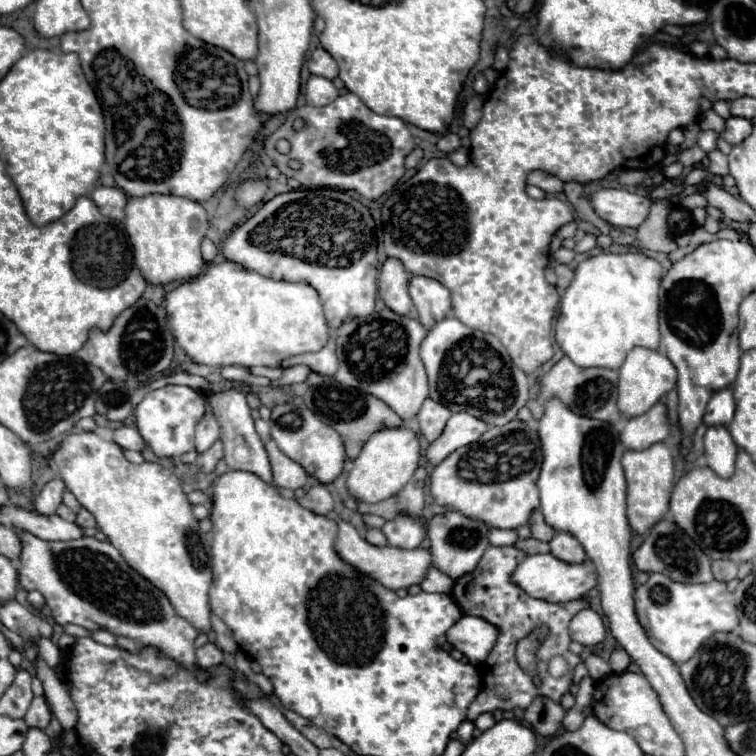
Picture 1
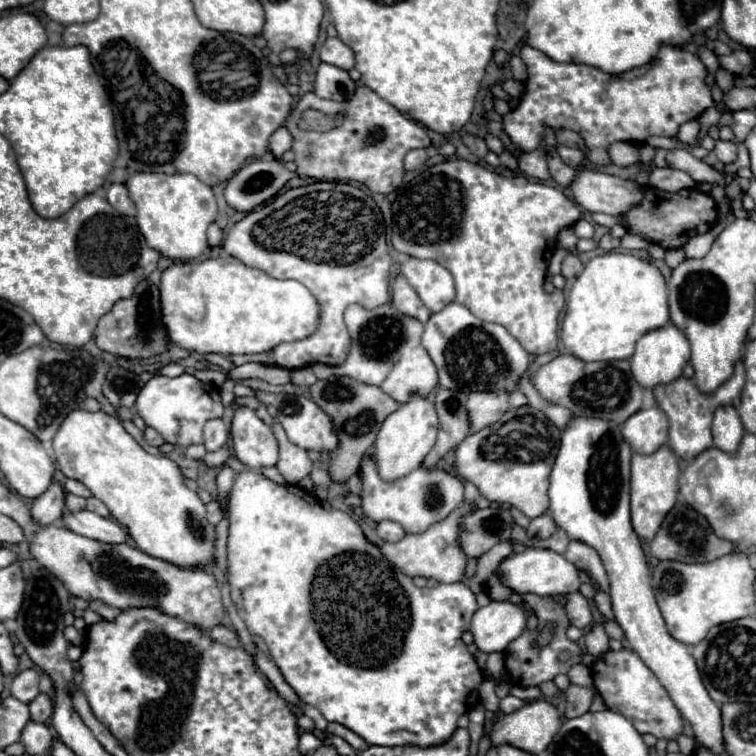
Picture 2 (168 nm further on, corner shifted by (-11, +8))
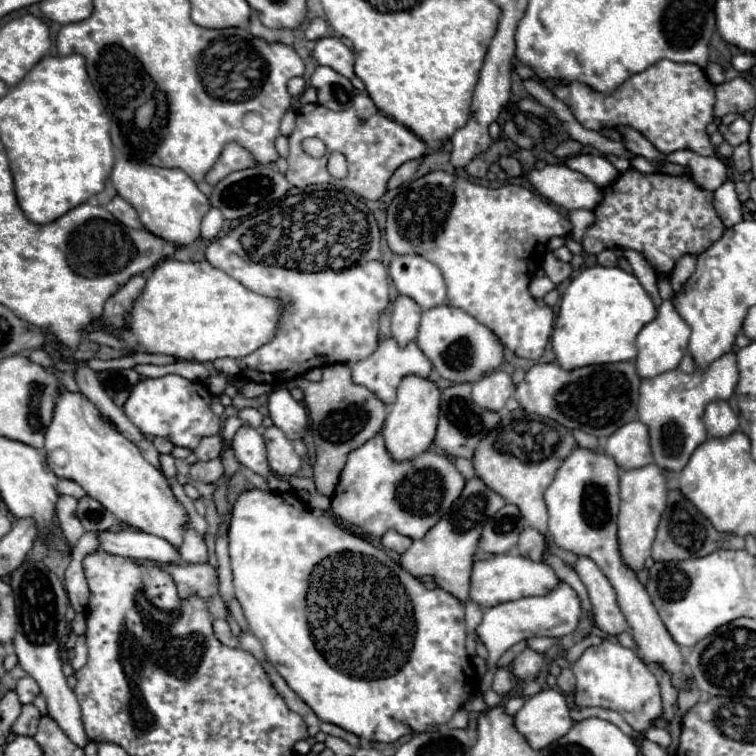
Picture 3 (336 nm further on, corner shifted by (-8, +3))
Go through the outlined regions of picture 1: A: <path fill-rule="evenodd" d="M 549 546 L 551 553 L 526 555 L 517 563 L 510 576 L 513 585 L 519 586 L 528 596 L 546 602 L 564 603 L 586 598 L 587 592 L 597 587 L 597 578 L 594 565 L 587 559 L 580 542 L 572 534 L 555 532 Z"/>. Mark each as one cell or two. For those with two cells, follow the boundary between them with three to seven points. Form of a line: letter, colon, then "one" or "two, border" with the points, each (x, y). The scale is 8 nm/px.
A: two, border (551, 552), (563, 562), (579, 563), (586, 559)

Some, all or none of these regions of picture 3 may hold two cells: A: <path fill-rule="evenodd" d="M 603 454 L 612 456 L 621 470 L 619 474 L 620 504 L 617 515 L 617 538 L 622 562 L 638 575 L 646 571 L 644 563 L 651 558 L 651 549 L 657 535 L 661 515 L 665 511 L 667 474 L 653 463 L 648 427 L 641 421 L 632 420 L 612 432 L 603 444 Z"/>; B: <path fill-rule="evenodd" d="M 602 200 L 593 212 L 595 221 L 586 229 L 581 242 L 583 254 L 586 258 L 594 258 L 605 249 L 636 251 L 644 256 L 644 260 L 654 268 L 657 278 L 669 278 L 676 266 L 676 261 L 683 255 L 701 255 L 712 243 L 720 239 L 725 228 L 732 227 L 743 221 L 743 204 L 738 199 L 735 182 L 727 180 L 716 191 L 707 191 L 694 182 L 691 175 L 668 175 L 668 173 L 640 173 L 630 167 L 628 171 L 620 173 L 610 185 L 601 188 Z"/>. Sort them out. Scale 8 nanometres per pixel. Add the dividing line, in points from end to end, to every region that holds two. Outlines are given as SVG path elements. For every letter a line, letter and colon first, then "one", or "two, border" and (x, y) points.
A: two, border (652, 463), (636, 467), (621, 470)
B: two, border (713, 191), (714, 208), (725, 227)

